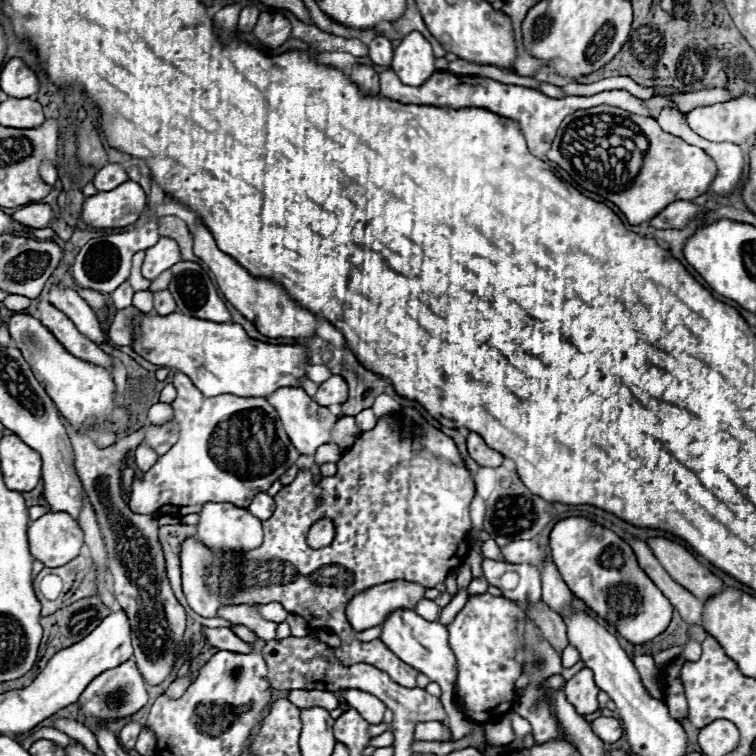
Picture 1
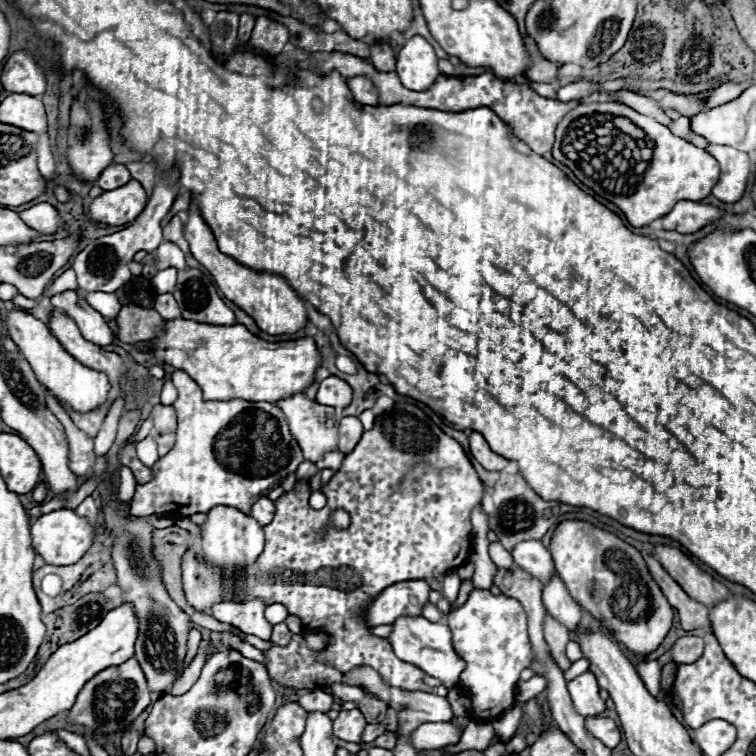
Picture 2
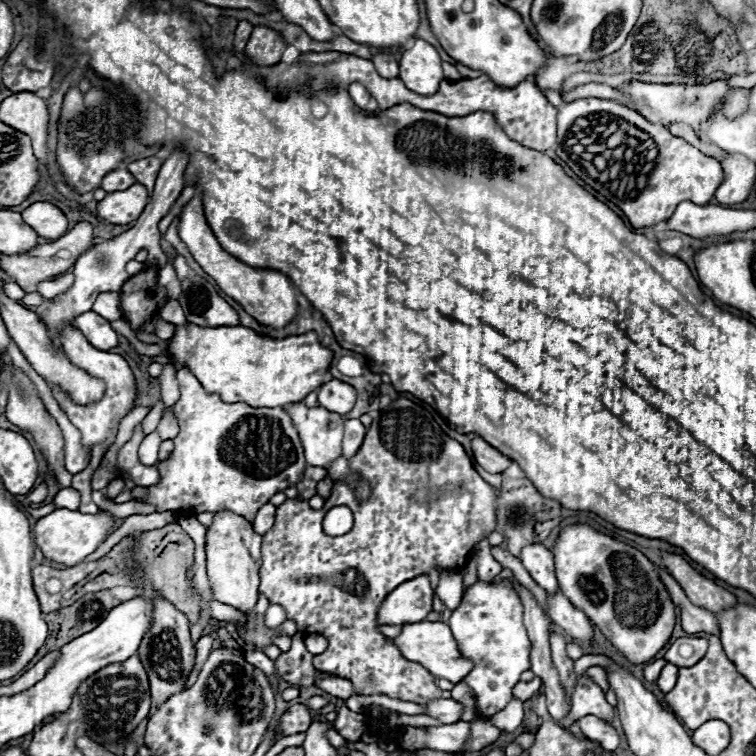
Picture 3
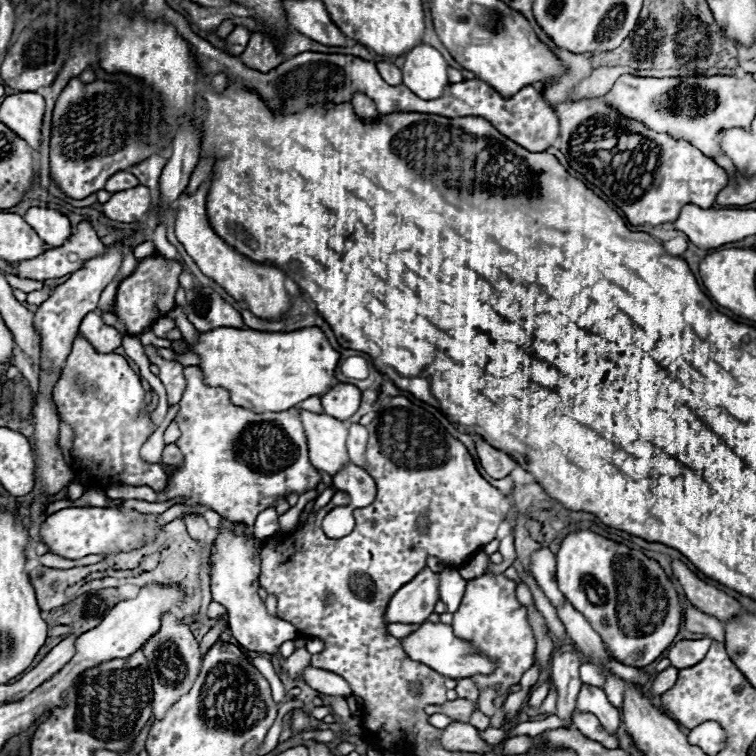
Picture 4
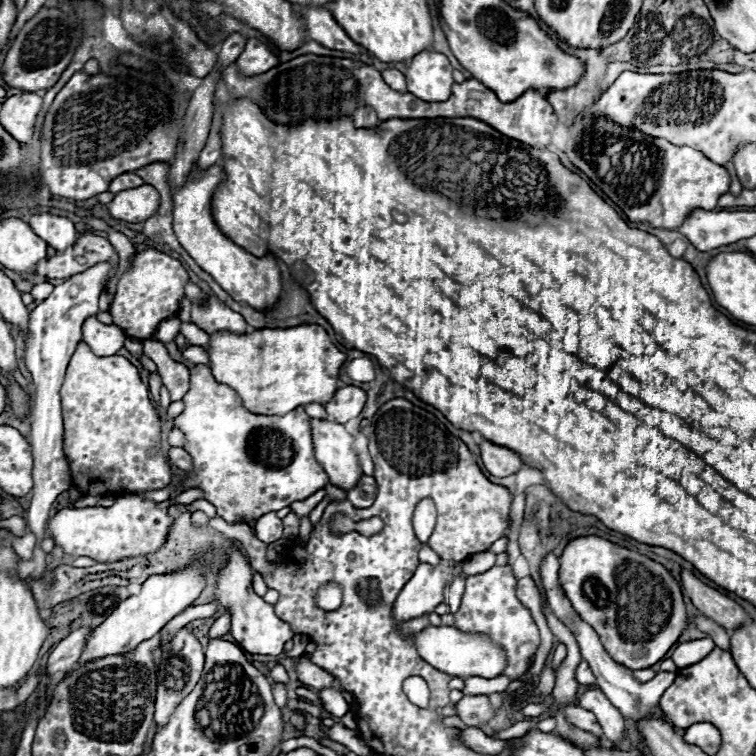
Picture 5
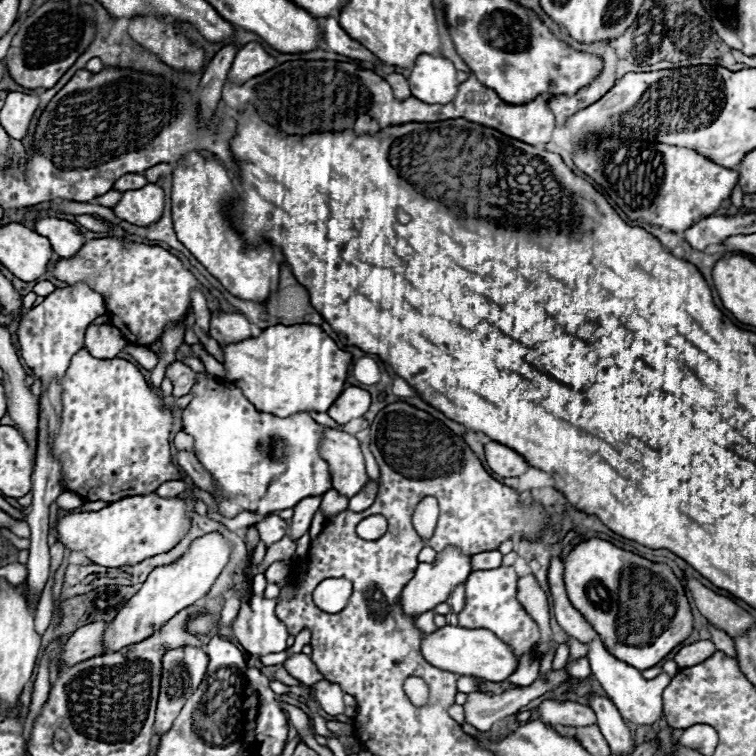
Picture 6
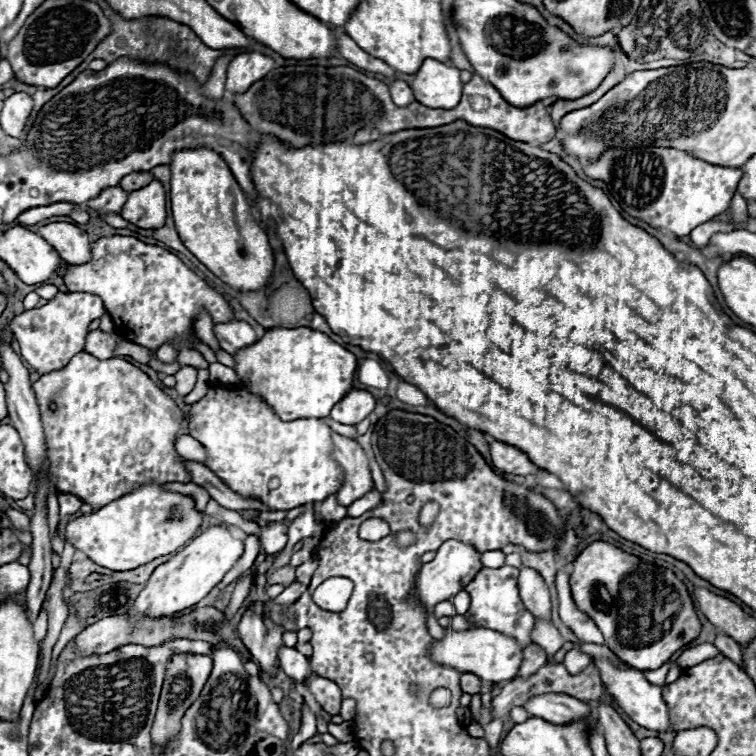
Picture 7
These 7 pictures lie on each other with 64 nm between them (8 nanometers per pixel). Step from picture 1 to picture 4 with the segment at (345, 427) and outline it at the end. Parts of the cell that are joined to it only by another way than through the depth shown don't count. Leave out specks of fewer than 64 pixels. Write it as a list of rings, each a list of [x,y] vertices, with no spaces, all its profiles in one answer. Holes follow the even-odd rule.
[[[360,424],[350,426],[348,434],[348,456],[356,466],[366,466],[366,444],[368,444],[368,430]]]

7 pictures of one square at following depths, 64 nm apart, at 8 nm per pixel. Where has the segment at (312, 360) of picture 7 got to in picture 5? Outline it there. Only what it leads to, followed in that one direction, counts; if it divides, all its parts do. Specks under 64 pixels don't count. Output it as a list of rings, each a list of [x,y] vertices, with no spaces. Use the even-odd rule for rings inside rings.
[[[302,324],[294,328],[264,328],[242,336],[230,334],[230,332],[218,332],[210,336],[208,354],[210,354],[210,362],[212,362],[210,368],[216,382],[222,382],[234,388],[248,410],[256,414],[276,414],[276,416],[284,416],[296,410],[298,406],[306,406],[312,402],[318,402],[322,406],[330,402],[330,398],[338,390],[340,370],[346,362],[346,354],[332,344],[326,330],[318,324]]]

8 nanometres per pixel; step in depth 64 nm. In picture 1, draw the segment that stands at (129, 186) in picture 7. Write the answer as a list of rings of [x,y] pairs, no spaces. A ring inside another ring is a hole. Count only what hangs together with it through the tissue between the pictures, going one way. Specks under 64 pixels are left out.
[[[106,164],[104,168],[100,168],[94,176],[94,186],[102,192],[102,190],[114,190],[116,186],[124,184],[128,180],[128,174],[124,168],[120,168],[118,164]]]

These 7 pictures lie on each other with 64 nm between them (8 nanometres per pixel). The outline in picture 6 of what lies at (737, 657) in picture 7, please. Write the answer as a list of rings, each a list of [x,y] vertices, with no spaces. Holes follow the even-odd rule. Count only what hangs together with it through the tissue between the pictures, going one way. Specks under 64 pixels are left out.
[[[710,626],[710,632],[712,632],[712,642],[716,644],[716,650],[726,652],[726,654],[732,656],[732,658],[738,656],[738,654],[736,654],[736,648],[734,648],[734,640],[732,640],[726,632],[722,632],[722,630],[714,628],[714,626]]]

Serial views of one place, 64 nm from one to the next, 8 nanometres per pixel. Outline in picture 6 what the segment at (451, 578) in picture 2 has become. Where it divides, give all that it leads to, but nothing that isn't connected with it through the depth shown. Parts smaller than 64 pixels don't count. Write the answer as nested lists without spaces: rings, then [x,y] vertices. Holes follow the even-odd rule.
[[[458,586],[458,588],[450,594],[448,602],[450,602],[450,606],[452,606],[454,614],[462,612],[462,610],[464,610],[464,606],[466,606],[466,592],[464,592],[464,586]]]

